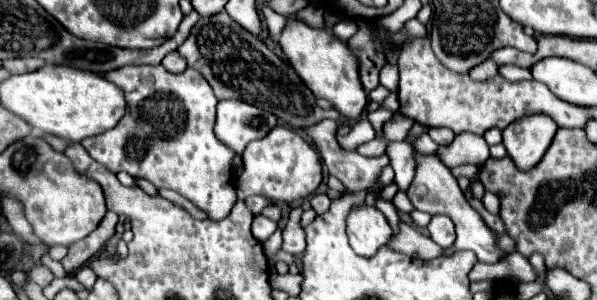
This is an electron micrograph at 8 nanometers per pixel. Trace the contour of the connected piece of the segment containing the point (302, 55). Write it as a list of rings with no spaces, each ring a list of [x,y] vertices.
[[[289,18],[287,26],[283,28],[283,34],[279,38],[279,44],[283,52],[287,54],[291,66],[301,76],[301,80],[307,84],[307,88],[315,94],[315,98],[327,98],[337,112],[343,116],[357,120],[361,112],[367,106],[367,94],[359,80],[357,60],[349,52],[347,44],[335,38],[331,32],[325,32],[321,28],[311,28],[303,24],[301,20]]]

